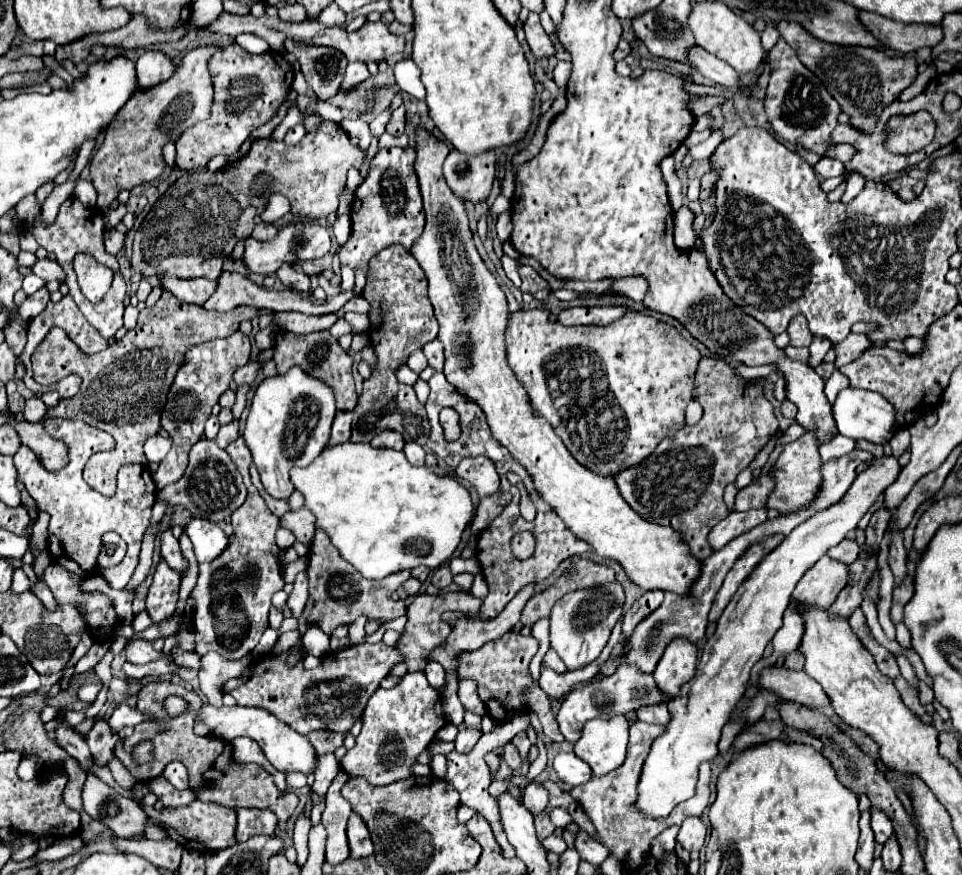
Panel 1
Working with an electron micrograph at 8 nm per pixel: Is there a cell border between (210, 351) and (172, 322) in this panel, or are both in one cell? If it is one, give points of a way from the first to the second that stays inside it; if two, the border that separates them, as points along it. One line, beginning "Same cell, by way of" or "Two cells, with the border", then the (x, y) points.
Two cells, with the border (162, 415), (170, 387), (174, 382), (178, 369), (182, 366), (186, 353), (200, 343), (217, 338), (226, 338), (239, 331)

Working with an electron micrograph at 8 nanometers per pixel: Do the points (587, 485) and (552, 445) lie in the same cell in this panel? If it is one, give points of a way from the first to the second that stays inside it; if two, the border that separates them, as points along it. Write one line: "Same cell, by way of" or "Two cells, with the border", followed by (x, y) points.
Same cell, by way of (565, 471)

